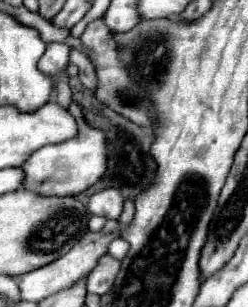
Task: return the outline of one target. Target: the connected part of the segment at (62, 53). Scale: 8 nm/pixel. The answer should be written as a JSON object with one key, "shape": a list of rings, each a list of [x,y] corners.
{"shape":[[[58,42],[48,44],[46,52],[38,62],[38,70],[50,78],[60,76],[60,72],[64,72],[68,66],[68,52],[70,52],[68,44],[58,44]]]}

